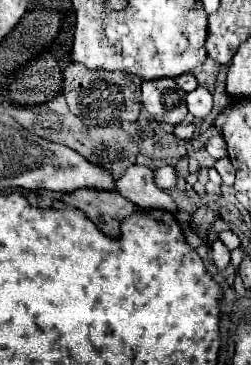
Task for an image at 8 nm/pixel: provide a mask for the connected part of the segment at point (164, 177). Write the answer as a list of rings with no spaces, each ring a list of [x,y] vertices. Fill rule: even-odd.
[[[159,167],[153,171],[155,173],[155,183],[161,187],[161,189],[173,189],[175,187],[175,181],[177,181],[177,173],[173,167]]]

